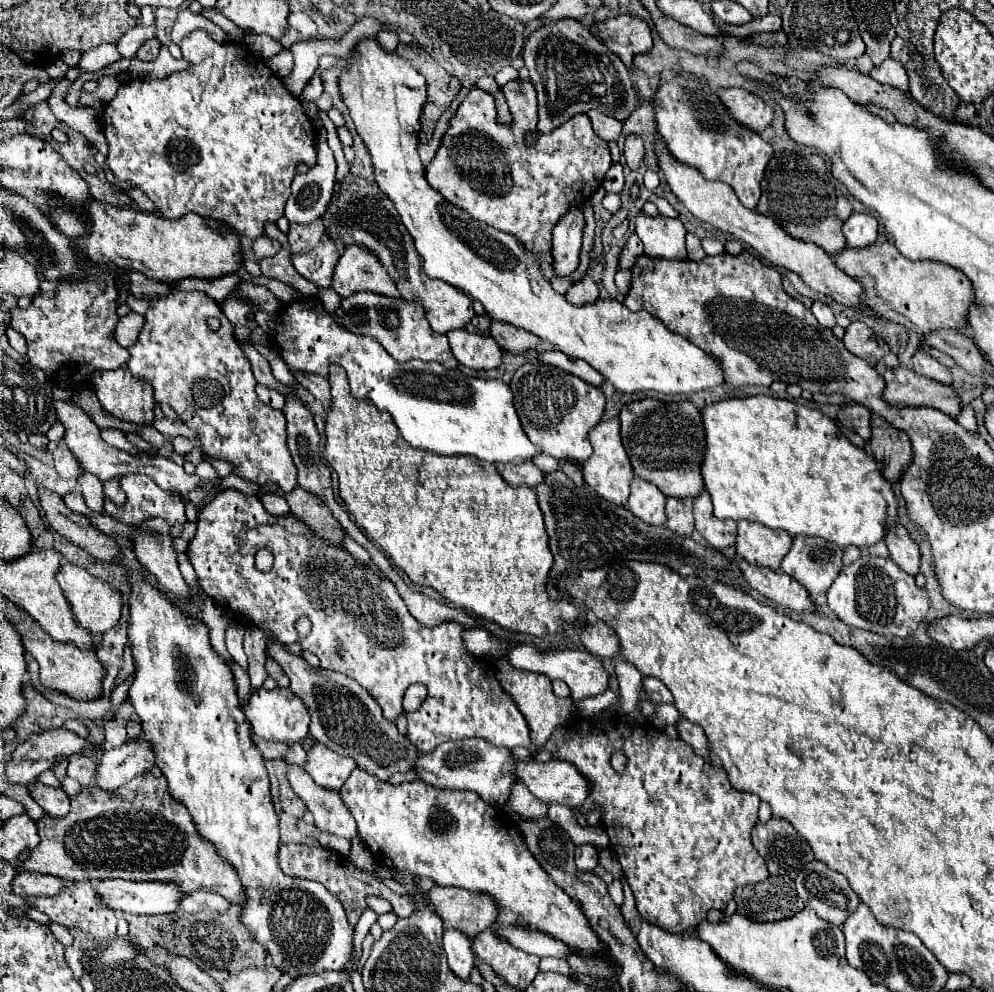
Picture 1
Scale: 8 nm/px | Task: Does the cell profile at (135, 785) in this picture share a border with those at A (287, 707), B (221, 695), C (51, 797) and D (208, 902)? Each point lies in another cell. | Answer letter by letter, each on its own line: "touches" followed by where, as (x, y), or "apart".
A: apart
B: touches (205, 841)
C: touches (63, 815)
D: touches (211, 892)

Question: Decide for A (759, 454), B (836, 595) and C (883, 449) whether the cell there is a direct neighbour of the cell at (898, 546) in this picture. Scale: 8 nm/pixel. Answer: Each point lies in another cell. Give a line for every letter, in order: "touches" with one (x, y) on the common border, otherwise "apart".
A: touches (886, 528)
B: touches (899, 567)
C: apart

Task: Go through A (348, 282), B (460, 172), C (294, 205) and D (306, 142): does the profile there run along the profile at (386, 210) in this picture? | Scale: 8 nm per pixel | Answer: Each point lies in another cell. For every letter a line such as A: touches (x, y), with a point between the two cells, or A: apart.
A: touches (388, 275)
B: apart
C: touches (330, 200)
D: apart

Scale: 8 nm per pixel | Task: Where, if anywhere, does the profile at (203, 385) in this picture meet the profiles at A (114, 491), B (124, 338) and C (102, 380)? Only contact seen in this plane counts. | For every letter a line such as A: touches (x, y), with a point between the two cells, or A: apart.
A: apart
B: touches (139, 333)
C: touches (143, 381)

